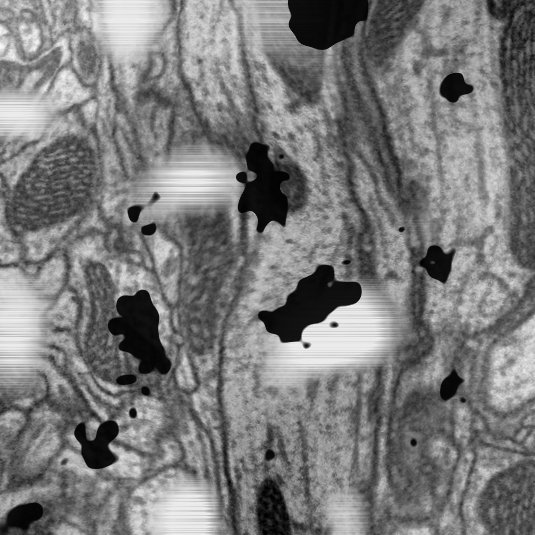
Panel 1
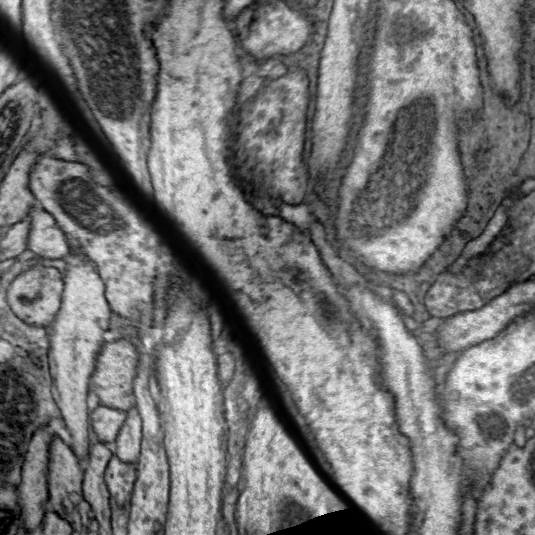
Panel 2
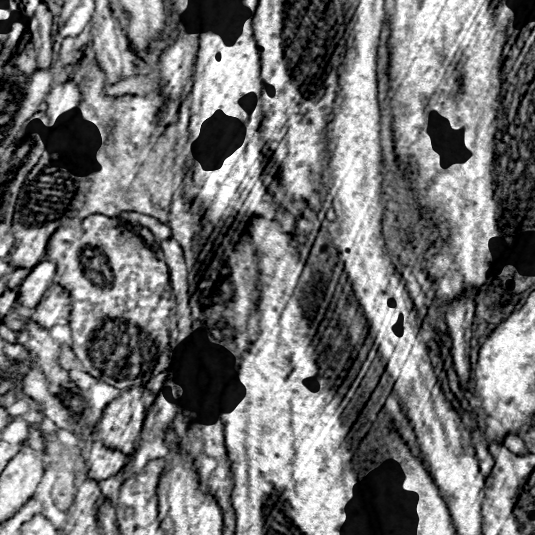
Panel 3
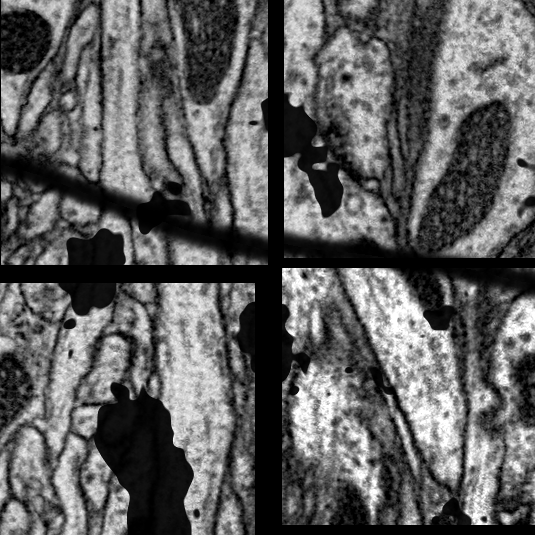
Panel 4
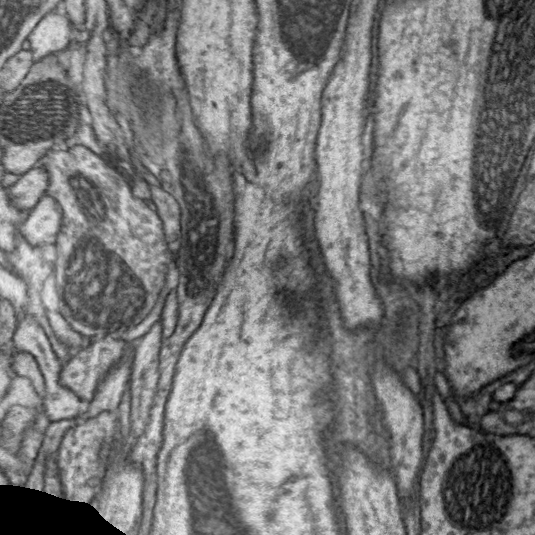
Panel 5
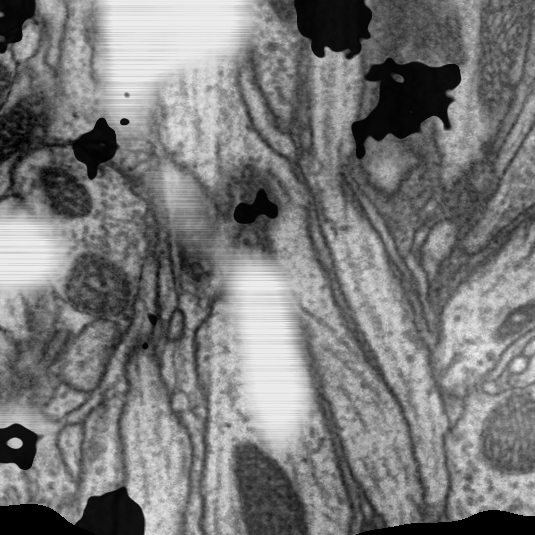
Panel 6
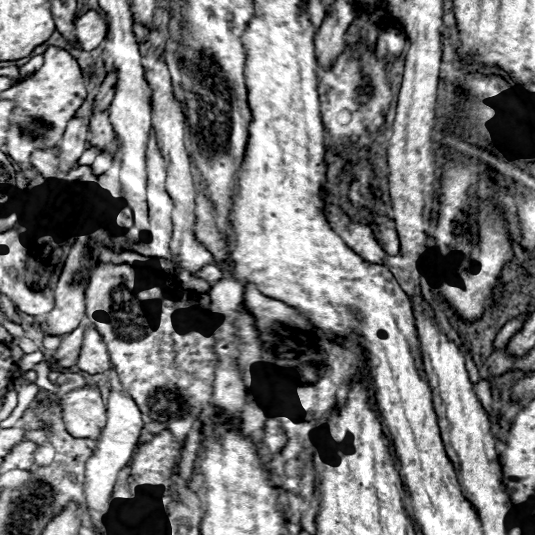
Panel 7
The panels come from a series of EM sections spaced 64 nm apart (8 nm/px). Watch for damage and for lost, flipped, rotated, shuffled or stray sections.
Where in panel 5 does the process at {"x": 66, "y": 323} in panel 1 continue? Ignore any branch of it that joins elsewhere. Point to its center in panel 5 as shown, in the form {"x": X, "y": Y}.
{"x": 44, "y": 224}

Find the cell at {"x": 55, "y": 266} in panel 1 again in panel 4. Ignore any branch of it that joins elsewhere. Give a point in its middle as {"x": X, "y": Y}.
{"x": 42, "y": 218}

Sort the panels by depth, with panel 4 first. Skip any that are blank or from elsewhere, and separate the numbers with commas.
4, 2, 7, 6, 3, 5, 1

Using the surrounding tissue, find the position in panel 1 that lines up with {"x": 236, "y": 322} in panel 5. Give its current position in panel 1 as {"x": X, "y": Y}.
{"x": 264, "y": 374}

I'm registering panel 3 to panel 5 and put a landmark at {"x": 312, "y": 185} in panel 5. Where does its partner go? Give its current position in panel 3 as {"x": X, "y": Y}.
{"x": 333, "y": 218}

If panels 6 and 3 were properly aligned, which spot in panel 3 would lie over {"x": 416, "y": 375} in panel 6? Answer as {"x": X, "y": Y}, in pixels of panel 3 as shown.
{"x": 449, "y": 441}

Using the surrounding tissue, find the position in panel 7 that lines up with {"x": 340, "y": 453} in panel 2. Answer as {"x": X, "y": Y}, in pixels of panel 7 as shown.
{"x": 428, "y": 519}

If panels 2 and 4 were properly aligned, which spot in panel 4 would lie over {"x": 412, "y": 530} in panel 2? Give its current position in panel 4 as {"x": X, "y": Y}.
{"x": 466, "y": 501}

